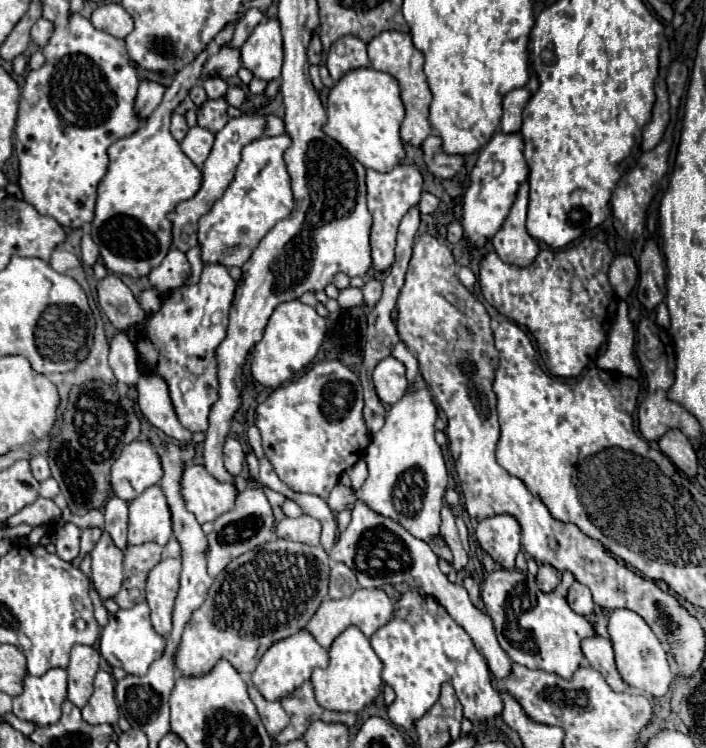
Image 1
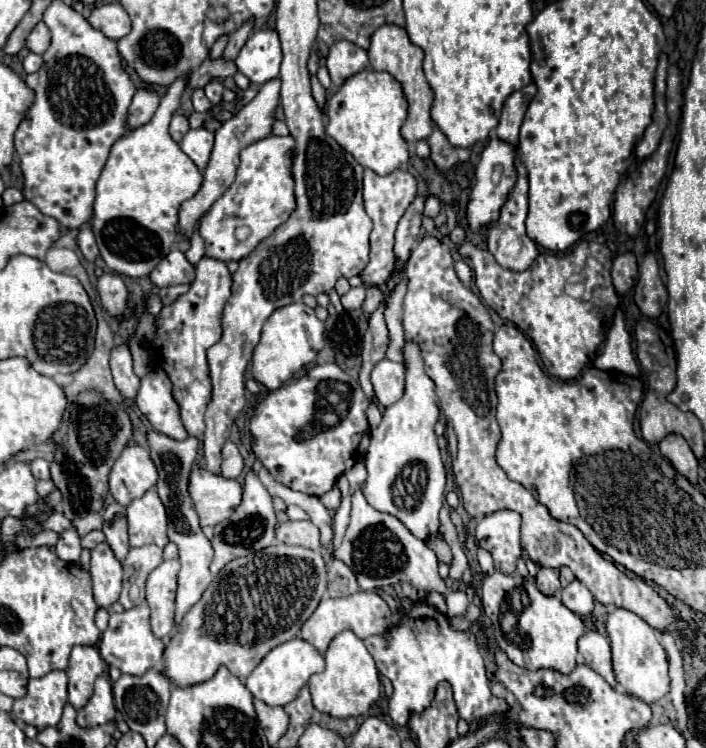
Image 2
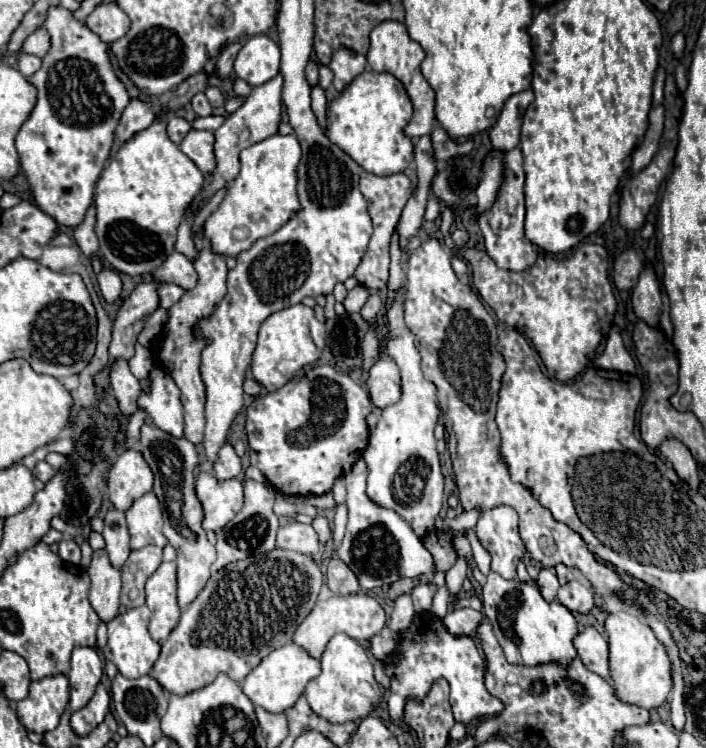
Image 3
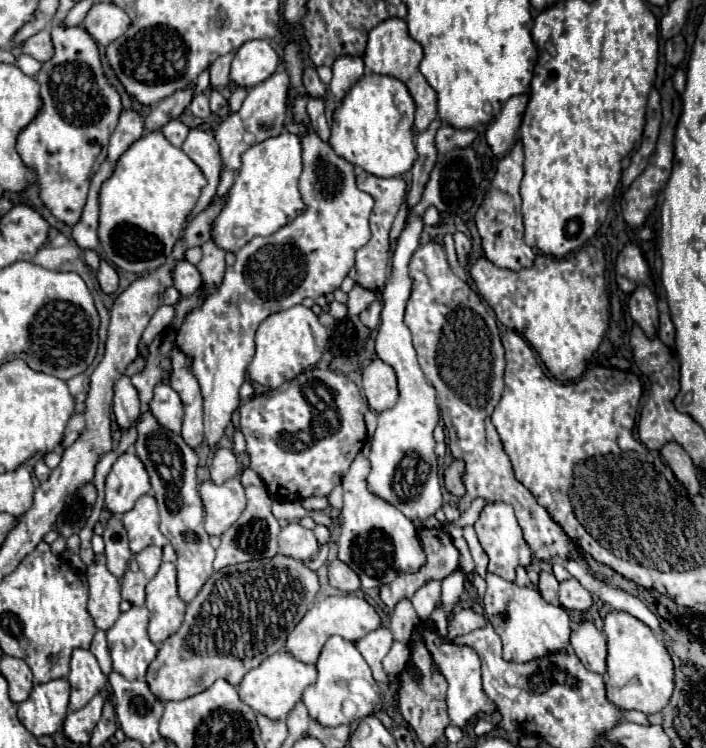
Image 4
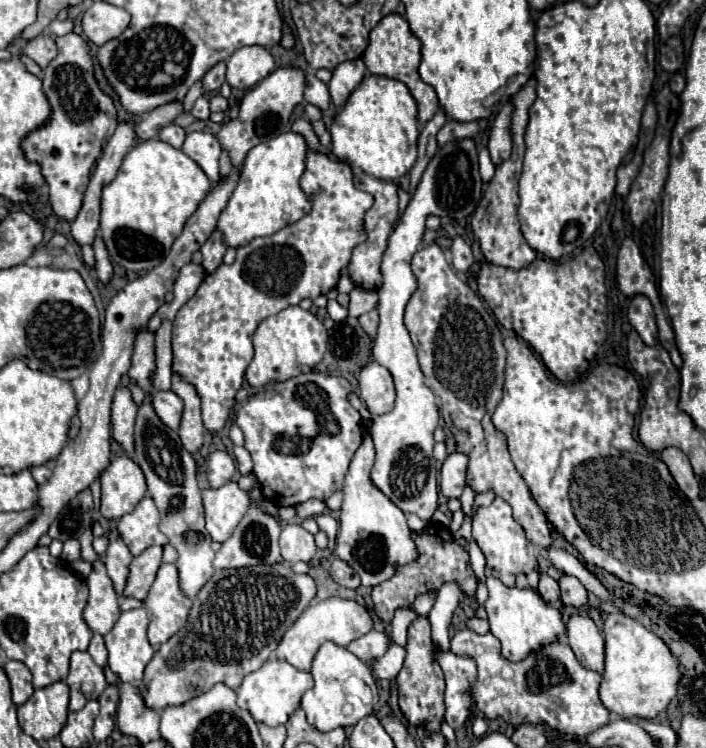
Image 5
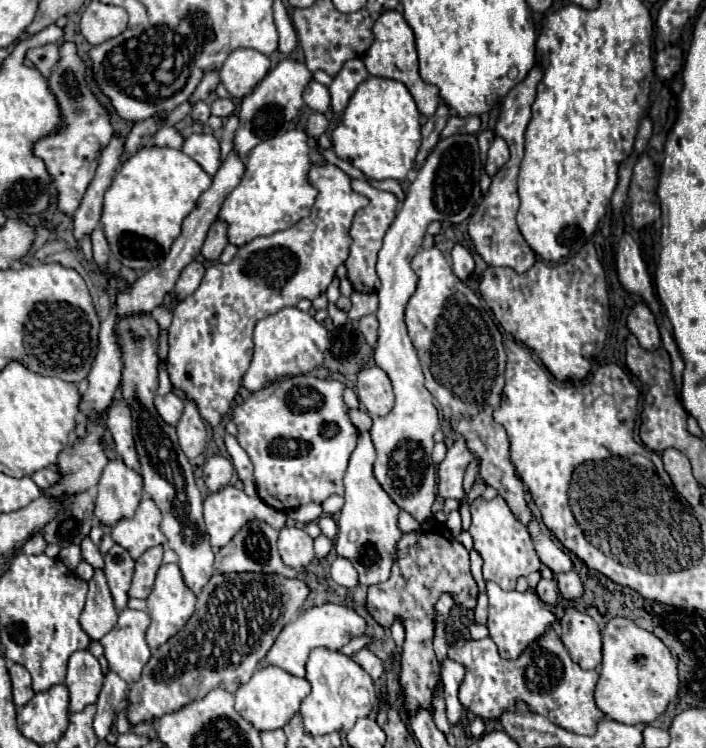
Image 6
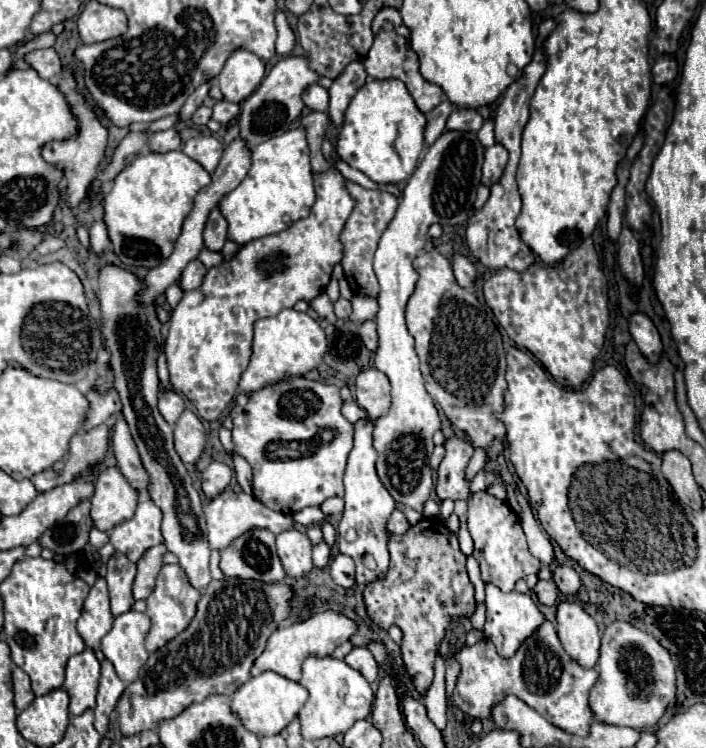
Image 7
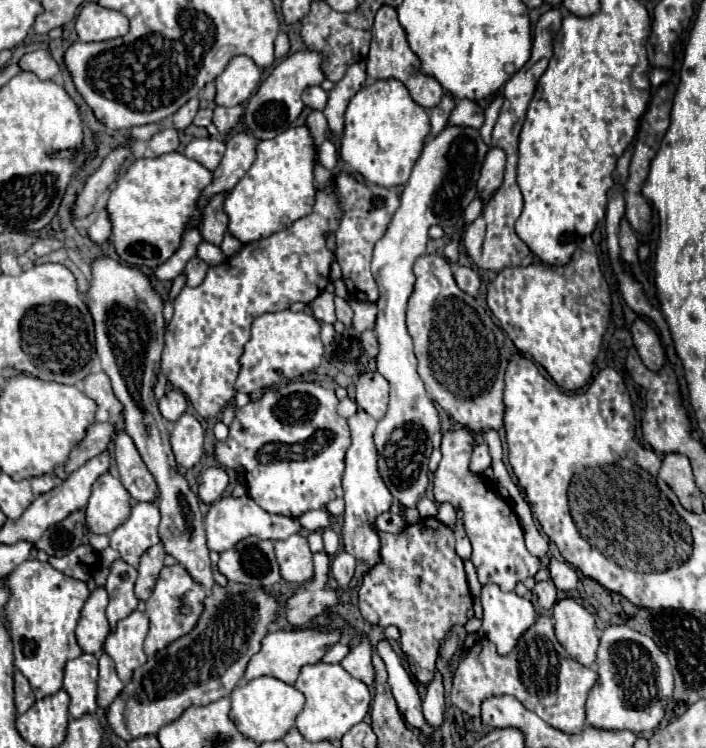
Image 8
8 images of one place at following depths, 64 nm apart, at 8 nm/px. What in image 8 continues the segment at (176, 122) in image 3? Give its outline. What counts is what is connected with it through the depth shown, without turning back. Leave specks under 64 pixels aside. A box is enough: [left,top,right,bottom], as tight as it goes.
[144,128,178,158]

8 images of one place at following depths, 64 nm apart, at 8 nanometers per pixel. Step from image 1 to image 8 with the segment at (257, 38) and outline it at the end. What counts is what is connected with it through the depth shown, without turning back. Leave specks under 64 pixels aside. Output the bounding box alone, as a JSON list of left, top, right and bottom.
[216,56,260,106]

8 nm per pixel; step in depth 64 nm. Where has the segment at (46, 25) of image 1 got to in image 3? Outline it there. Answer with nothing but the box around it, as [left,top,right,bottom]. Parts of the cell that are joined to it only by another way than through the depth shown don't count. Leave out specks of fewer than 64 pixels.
[22,28,50,58]

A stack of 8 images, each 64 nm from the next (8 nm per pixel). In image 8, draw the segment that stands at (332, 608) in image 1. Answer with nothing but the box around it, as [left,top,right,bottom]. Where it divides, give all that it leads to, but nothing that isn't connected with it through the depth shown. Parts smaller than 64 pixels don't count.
[244,630,340,684]

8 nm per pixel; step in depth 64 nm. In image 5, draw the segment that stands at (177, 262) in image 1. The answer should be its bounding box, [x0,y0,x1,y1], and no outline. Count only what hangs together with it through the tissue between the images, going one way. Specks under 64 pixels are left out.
[148,264,204,330]

